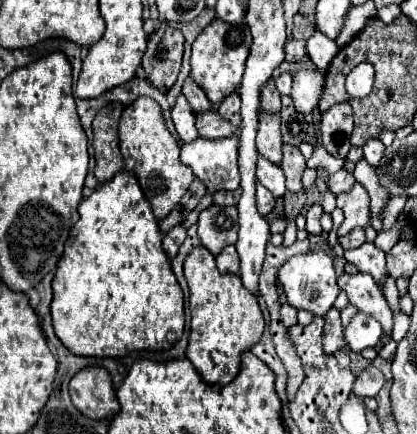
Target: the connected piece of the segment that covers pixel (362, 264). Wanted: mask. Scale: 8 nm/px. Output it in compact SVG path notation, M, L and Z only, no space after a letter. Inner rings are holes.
M363 243L357 249L345 251L345 259L353 265L357 265L357 269L361 273L369 273L373 275L375 281L383 281L383 277L387 275L387 267L385 267L385 253L381 249L377 249L373 243Z

